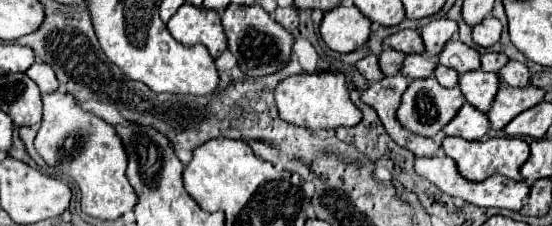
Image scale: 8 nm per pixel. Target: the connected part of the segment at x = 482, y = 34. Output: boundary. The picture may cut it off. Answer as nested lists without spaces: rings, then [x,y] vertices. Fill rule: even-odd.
[[[488,16],[476,28],[472,28],[472,40],[478,46],[490,48],[490,46],[494,46],[500,40],[500,32],[502,32],[500,20],[496,20],[494,16]]]

